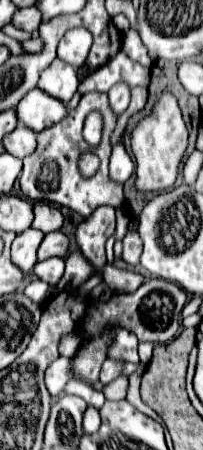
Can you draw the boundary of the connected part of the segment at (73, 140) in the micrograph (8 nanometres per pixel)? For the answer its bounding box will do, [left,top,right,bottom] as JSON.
[18,93,124,217]

